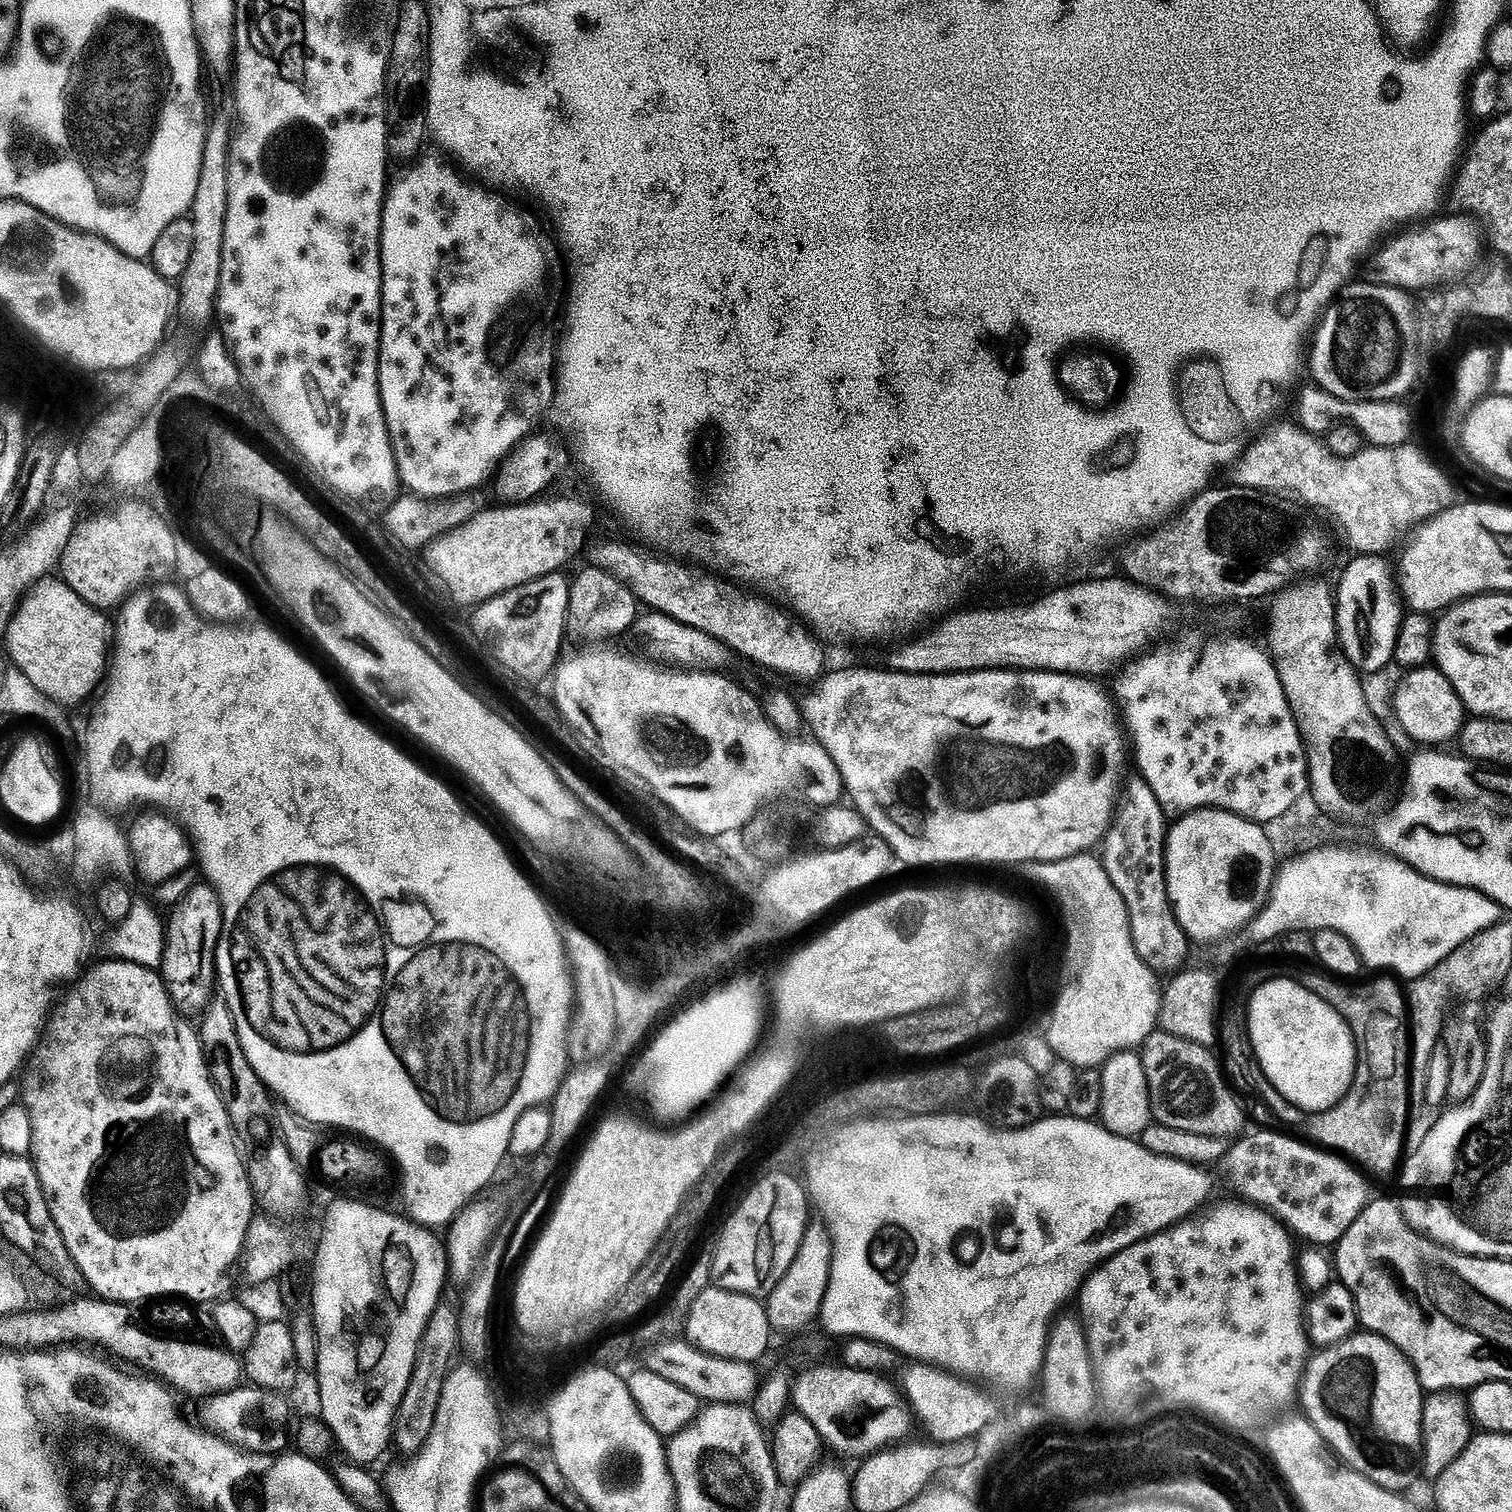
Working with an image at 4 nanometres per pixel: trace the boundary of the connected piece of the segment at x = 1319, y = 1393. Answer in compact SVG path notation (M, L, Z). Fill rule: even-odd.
M1353 1334L1348 1339L1344 1339L1340 1343L1331 1345L1327 1349L1328 1352L1324 1357L1313 1355L1310 1363L1306 1369L1306 1379L1302 1385L1302 1408L1304 1408L1310 1414L1310 1419L1315 1424L1316 1429L1320 1431L1321 1436L1329 1445L1332 1444L1336 1447L1336 1452L1345 1460L1347 1467L1351 1471L1362 1474L1366 1478L1370 1478L1370 1482L1374 1482L1378 1486L1382 1486L1387 1492L1403 1493L1404 1488L1408 1488L1416 1480L1416 1475L1419 1477L1422 1472L1422 1457L1424 1454L1424 1402L1426 1399L1426 1393L1423 1388L1420 1387L1420 1377L1417 1376L1415 1368L1412 1367L1412 1361L1408 1359L1404 1353L1390 1343L1388 1340L1384 1340L1381 1336L1375 1334ZM1324 1396L1328 1399L1328 1404L1332 1407L1332 1416L1328 1412L1324 1412Z

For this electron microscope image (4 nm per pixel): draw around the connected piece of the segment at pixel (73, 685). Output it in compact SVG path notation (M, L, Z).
M40 579L24 592L3 633L4 644L8 647L8 660L42 695L61 706L69 706L101 687L110 654L110 628L108 632L103 611L78 598L63 579L52 579Z

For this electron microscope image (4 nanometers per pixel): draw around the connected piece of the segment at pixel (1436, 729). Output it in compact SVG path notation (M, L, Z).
M1429 666L1409 671L1403 677L1399 691L1395 695L1394 720L1412 740L1424 744L1420 746L1448 746L1460 735L1466 723L1464 701L1454 690L1454 686L1439 668Z

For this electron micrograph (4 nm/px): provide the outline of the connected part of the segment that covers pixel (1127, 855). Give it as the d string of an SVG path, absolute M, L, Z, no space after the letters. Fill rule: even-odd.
M1118 812L1102 841L1102 863L1129 911L1138 958L1157 974L1179 973L1187 965L1184 963L1188 960L1190 947L1188 935L1182 930L1168 896L1168 829L1165 816L1123 816Z

